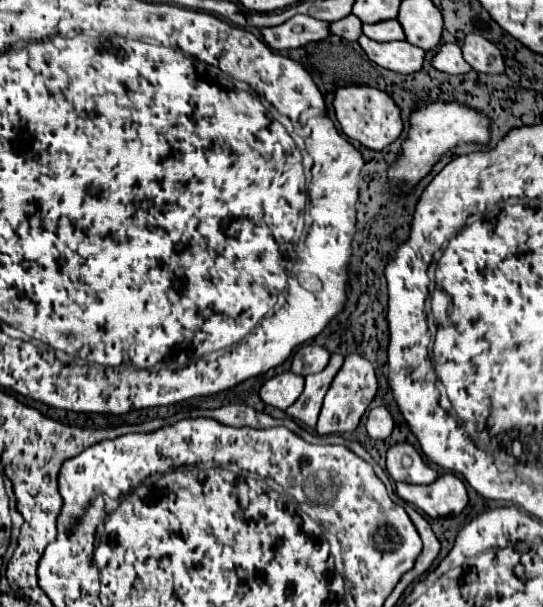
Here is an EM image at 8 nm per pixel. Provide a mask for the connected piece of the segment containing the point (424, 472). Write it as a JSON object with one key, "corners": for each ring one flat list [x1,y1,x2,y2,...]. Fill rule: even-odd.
{"corners":[[394,444,386,452,386,472,396,482,432,484,438,472,430,468,412,444]]}

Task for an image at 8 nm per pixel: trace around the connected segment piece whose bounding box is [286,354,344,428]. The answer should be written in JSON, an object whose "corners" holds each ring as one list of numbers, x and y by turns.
{"corners":[[332,354,330,356,330,362,328,366,314,374,314,376,306,376,306,386,304,386,304,392,300,394,300,398,286,410,286,414,294,420,300,420,304,422,306,426,314,428,316,426,316,420,318,420,318,414,320,414,320,406,322,406,322,400,332,384,332,378,336,376,336,372,340,370,344,362,344,356,342,354]]}

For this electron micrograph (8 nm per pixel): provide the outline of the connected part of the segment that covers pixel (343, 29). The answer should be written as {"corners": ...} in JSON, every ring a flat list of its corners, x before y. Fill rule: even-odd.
{"corners":[[348,14,346,18,330,24,330,34,342,36,346,40,356,40,362,34,362,22,354,14]]}

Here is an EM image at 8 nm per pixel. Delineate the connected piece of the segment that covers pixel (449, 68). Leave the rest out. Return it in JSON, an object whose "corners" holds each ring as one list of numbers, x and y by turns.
{"corners":[[442,44,432,58,432,66,446,74,466,74,472,70,470,64,462,58,462,50,458,44]]}

